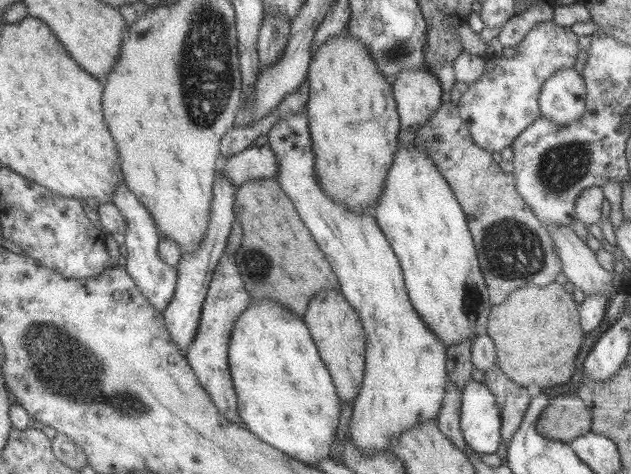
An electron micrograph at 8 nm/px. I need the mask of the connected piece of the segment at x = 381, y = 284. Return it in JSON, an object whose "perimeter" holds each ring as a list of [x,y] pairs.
{"perimeter":[[[305,111],[297,112],[297,114],[291,114],[291,116],[285,116],[285,118],[277,120],[269,131],[267,135],[267,145],[270,147],[270,151],[273,151],[275,155],[275,161],[277,161],[277,175],[276,180],[278,181],[279,187],[284,191],[285,195],[292,201],[293,207],[296,209],[298,216],[301,218],[301,221],[304,223],[305,227],[309,229],[311,233],[311,238],[317,243],[321,252],[325,256],[327,262],[331,266],[333,273],[335,273],[337,281],[339,282],[339,291],[341,295],[345,298],[345,301],[349,302],[350,306],[353,306],[353,309],[357,312],[357,317],[363,326],[364,336],[365,336],[365,363],[364,363],[364,374],[361,382],[361,387],[359,388],[359,393],[353,399],[351,407],[351,419],[347,423],[346,435],[347,439],[350,439],[354,443],[354,447],[366,455],[370,455],[373,451],[376,453],[387,453],[390,452],[388,449],[389,442],[391,439],[396,439],[399,432],[421,422],[431,420],[437,417],[439,414],[439,408],[441,408],[441,400],[443,400],[443,394],[445,394],[445,384],[447,384],[448,375],[446,373],[445,360],[447,358],[445,345],[443,342],[423,324],[419,314],[413,309],[411,302],[404,286],[403,274],[401,271],[401,266],[399,265],[397,256],[393,253],[391,246],[387,242],[387,239],[383,236],[383,233],[377,226],[377,222],[371,213],[367,213],[367,210],[349,210],[345,208],[343,204],[337,204],[333,202],[319,186],[317,178],[315,178],[315,168],[313,168],[313,161],[315,161],[315,154],[311,150],[311,136],[309,136],[309,128],[307,127],[308,117]]]}

